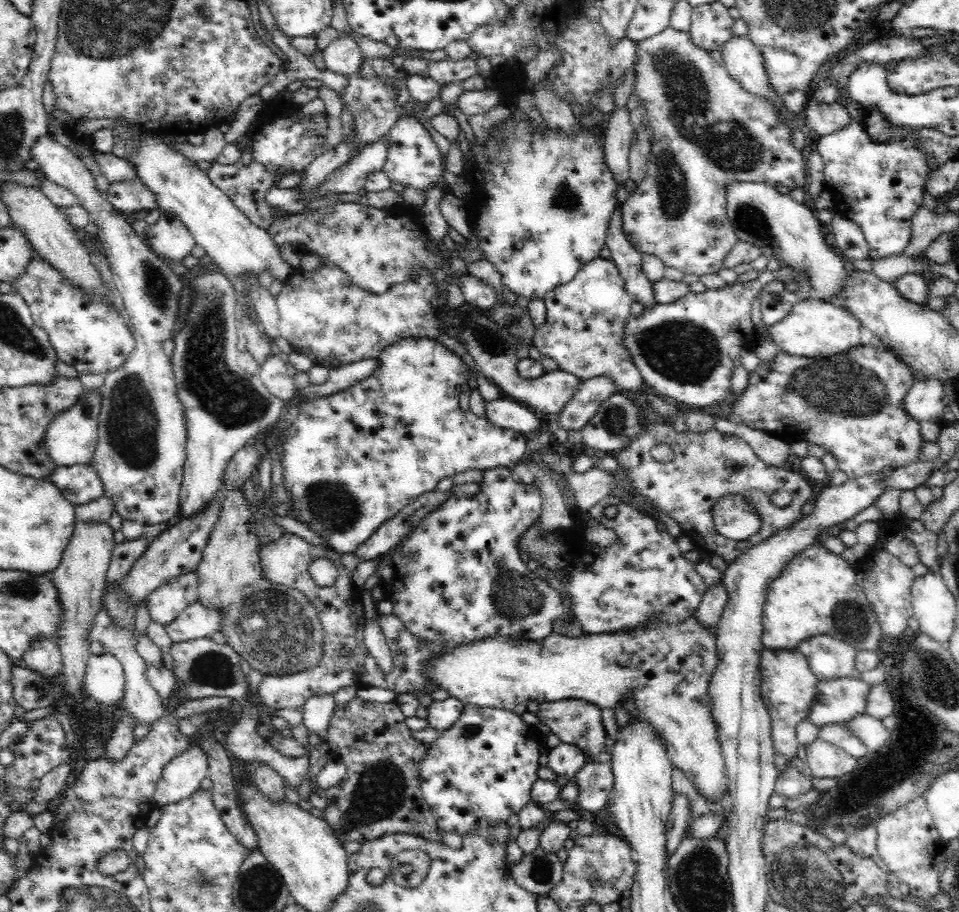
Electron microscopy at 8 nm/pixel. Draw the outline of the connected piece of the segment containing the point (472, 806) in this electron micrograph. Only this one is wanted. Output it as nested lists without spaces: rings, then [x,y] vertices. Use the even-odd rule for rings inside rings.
[[[465,704],[455,721],[433,740],[419,762],[419,787],[432,818],[439,830],[453,832],[460,838],[478,830],[506,822],[518,814],[529,800],[529,792],[536,778],[538,746],[542,735],[534,733],[534,727],[526,725],[520,716],[507,710],[492,707],[476,707]]]

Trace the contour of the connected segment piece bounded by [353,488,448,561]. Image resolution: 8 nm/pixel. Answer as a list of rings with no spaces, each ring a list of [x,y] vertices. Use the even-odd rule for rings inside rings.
[[[437,488],[412,497],[399,508],[399,511],[395,510],[377,526],[378,528],[372,532],[371,536],[368,536],[357,550],[354,550],[354,556],[359,561],[370,561],[376,555],[390,551],[405,539],[415,526],[418,526],[429,509],[434,509],[447,497],[448,493]]]

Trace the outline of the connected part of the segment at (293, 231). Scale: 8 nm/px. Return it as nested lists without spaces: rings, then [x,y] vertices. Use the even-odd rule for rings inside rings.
[[[348,202],[273,220],[267,231],[278,245],[286,241],[299,242],[306,253],[319,254],[326,262],[339,266],[350,282],[370,294],[386,294],[392,286],[410,282],[418,268],[429,270],[437,298],[436,308],[441,309],[447,303],[448,270],[454,243],[448,235],[440,240],[432,239],[426,232],[422,236],[420,225],[412,224],[412,216],[394,216],[388,209]]]

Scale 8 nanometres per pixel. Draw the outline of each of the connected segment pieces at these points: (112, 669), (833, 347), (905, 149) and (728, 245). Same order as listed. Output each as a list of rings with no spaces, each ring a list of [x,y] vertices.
[[[108,652],[93,654],[87,663],[84,698],[92,698],[96,709],[110,706],[123,698],[124,672],[118,657]]]
[[[808,297],[795,302],[776,324],[767,327],[764,335],[785,353],[794,356],[827,357],[847,351],[860,343],[860,326],[861,323],[856,317],[844,307]]]
[[[852,122],[832,134],[818,136],[817,152],[824,163],[823,173],[826,189],[833,195],[834,210],[842,217],[855,222],[864,233],[870,247],[870,258],[882,259],[889,254],[900,252],[911,237],[910,219],[916,207],[922,206],[922,188],[924,179],[932,170],[927,167],[925,154],[917,148],[917,142],[908,134],[902,140],[894,142],[874,142],[865,131],[862,122]]]
[[[665,26],[653,37],[636,41],[635,62],[633,63],[634,83],[632,84],[631,94],[638,98],[638,106],[642,112],[643,126],[649,132],[649,155],[647,160],[647,174],[644,182],[636,188],[636,192],[631,194],[628,201],[623,204],[621,209],[622,230],[627,242],[629,242],[641,254],[650,254],[658,257],[665,267],[672,267],[681,270],[684,274],[705,274],[717,273],[722,266],[724,255],[727,255],[732,247],[738,242],[733,228],[729,223],[727,214],[728,191],[726,188],[736,184],[736,182],[759,182],[768,186],[786,186],[788,190],[803,190],[806,184],[806,162],[801,155],[801,150],[792,145],[792,134],[798,129],[798,121],[790,119],[786,113],[782,113],[768,97],[750,93],[732,75],[729,75],[723,65],[717,64],[705,48],[697,45],[690,36],[689,32],[682,32]]]

